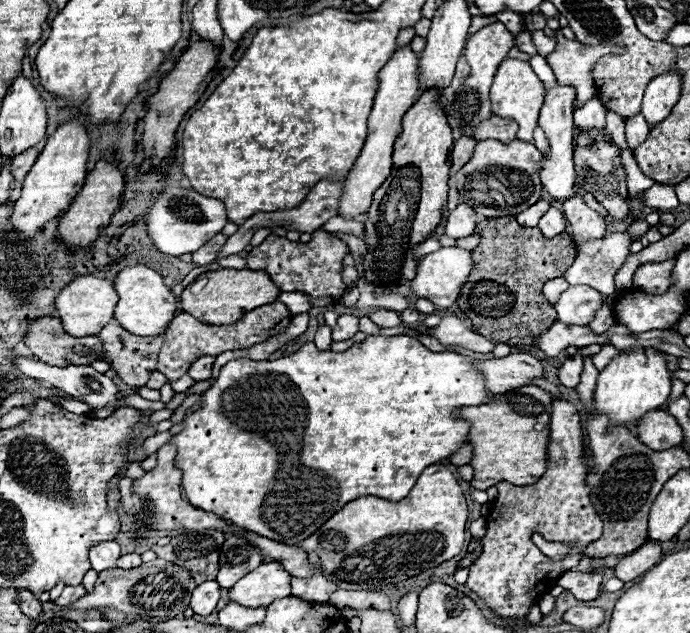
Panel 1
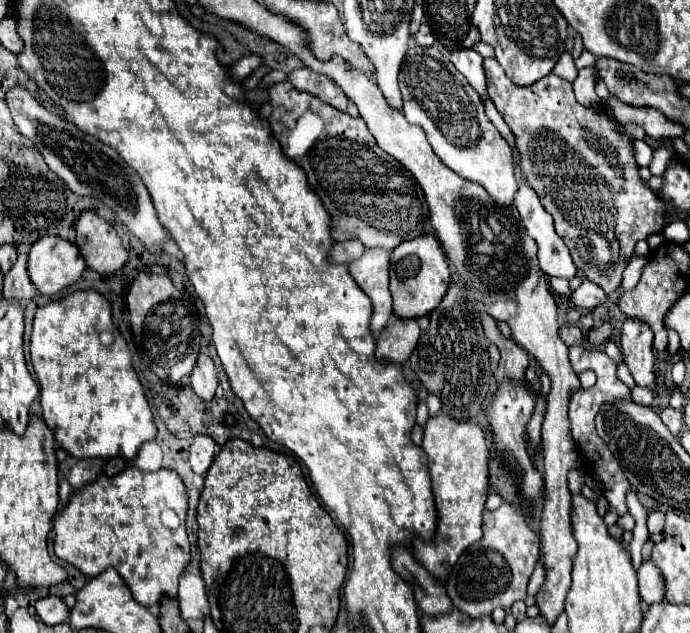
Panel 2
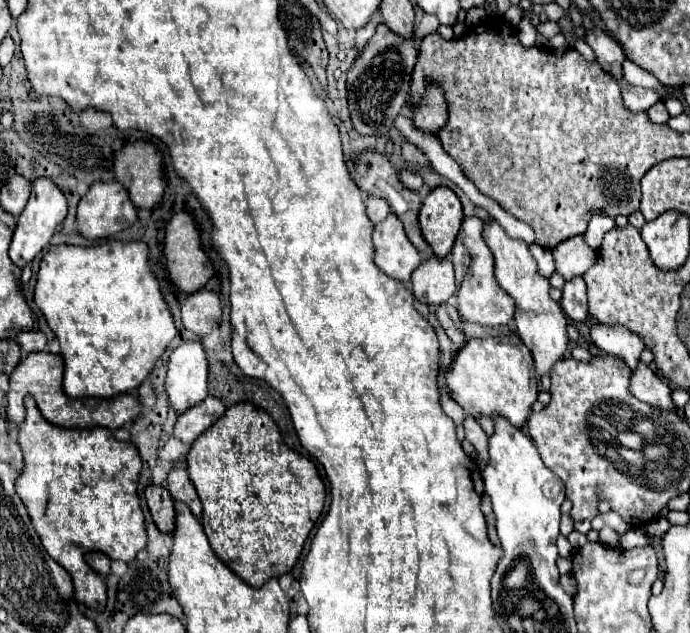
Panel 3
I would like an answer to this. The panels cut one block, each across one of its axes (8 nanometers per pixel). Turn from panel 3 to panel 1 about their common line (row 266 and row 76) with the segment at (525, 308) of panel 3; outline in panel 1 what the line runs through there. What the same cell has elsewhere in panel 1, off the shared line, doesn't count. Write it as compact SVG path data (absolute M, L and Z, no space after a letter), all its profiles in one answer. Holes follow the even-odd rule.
M506 58L498 68L492 90L490 90L492 112L502 118L514 118L520 124L518 138L524 142L530 142L532 132L538 126L538 112L540 112L540 106L544 104L544 92L546 92L544 82L538 80L538 76L534 74L528 62L518 60L518 58Z

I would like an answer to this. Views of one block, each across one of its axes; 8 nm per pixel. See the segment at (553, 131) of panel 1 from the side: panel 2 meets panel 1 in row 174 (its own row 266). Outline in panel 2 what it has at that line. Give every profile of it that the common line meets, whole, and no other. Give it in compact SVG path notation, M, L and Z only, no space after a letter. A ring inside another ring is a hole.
M524 180L518 182L514 206L522 216L524 228L538 244L538 260L542 272L570 280L576 274L576 266L568 254L568 248L564 246L564 240L556 236L552 216L540 204L538 194Z

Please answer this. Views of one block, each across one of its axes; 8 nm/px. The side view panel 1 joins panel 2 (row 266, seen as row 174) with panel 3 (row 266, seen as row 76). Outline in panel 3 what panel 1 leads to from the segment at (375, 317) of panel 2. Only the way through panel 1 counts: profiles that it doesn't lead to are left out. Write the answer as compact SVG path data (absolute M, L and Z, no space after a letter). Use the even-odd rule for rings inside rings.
M390 214L386 220L374 226L374 262L390 278L408 282L410 274L420 264L420 254L406 238L402 222Z

